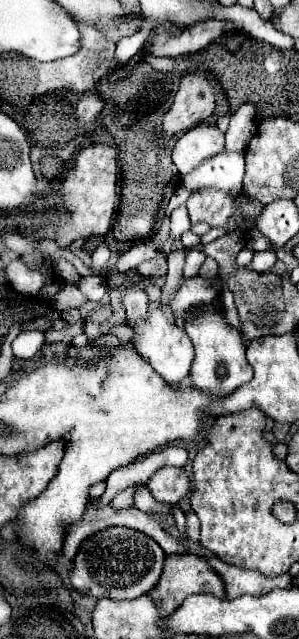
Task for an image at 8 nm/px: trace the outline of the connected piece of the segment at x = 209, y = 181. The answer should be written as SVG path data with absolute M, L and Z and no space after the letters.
M223 150L221 154L205 160L191 174L183 176L183 188L197 190L197 186L199 188L207 186L207 188L217 188L235 196L235 192L241 192L243 172L245 172L243 152Z

